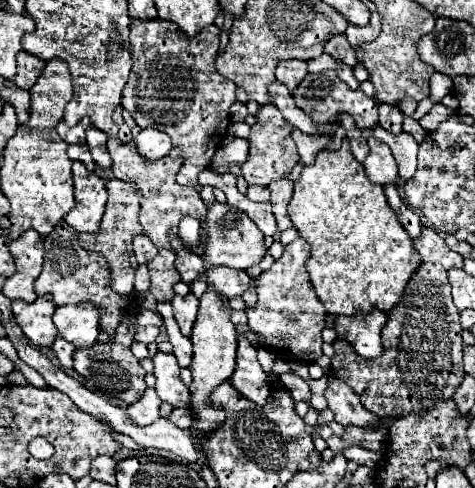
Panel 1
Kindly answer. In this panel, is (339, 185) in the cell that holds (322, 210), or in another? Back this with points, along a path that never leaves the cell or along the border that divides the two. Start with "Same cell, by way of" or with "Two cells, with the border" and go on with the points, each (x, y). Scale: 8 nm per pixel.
Same cell, by way of (328, 197)

